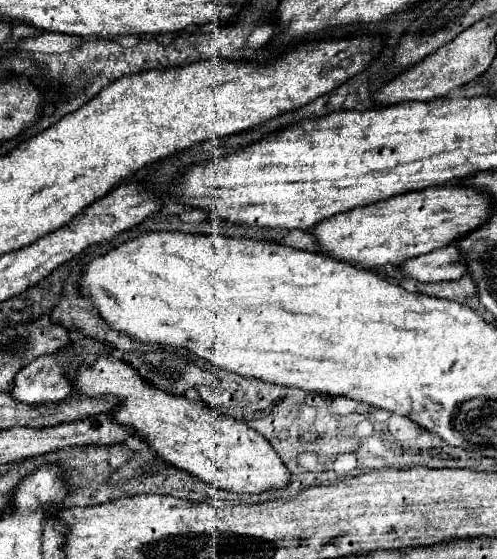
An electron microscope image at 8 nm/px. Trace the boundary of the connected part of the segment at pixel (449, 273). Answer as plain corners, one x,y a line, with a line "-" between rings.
454,245
430,251
426,255
418,255
406,263
402,263
400,271
406,277
414,277
422,283
434,283
434,281
454,281
468,273
466,263
462,263
462,257
458,257
460,251

